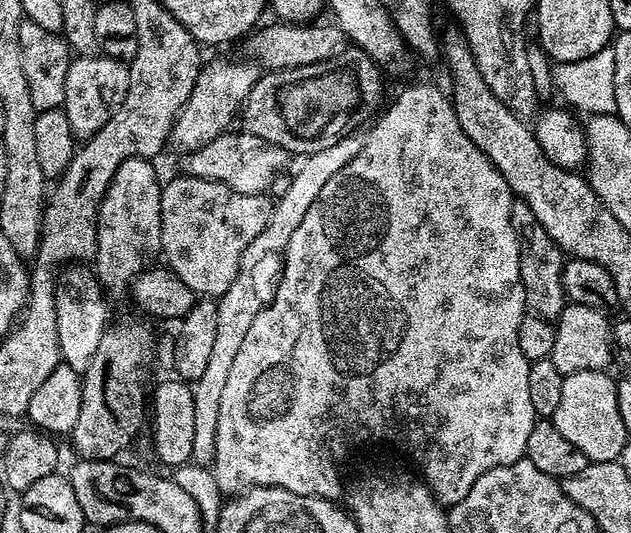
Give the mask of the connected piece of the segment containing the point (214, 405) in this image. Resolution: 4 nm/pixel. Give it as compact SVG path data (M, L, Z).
M269 227L262 229L258 237L246 247L239 261L238 275L233 285L216 301L218 309L217 333L214 336L209 362L206 364L202 377L196 379L192 385L194 397L194 438L193 454L191 460L197 465L208 465L216 456L216 439L218 427L218 410L221 408L223 390L226 389L227 378L230 377L231 366L242 349L243 339L254 325L258 313L266 306L266 295L262 291L262 277L264 272L274 272L274 275L283 272L284 253L289 247L293 229L284 227Z

